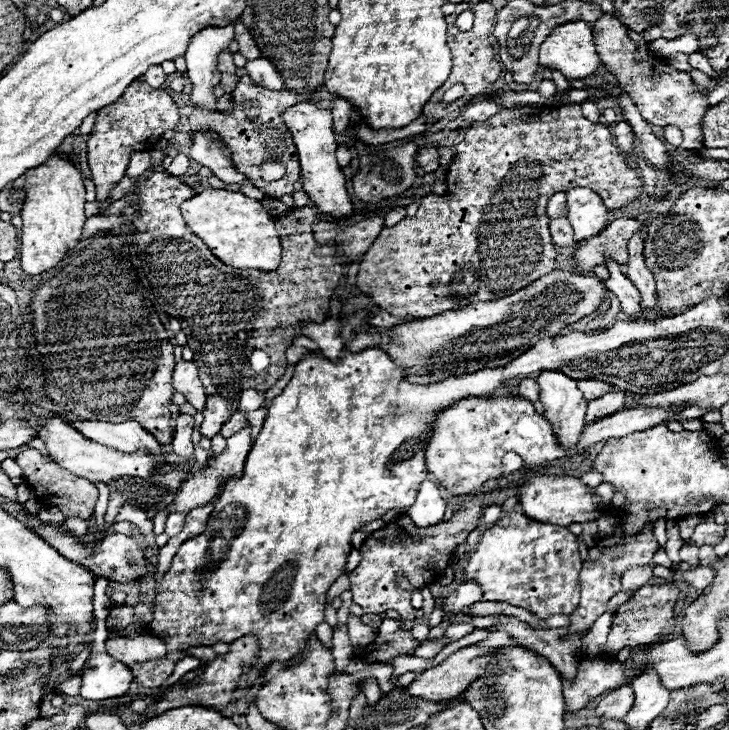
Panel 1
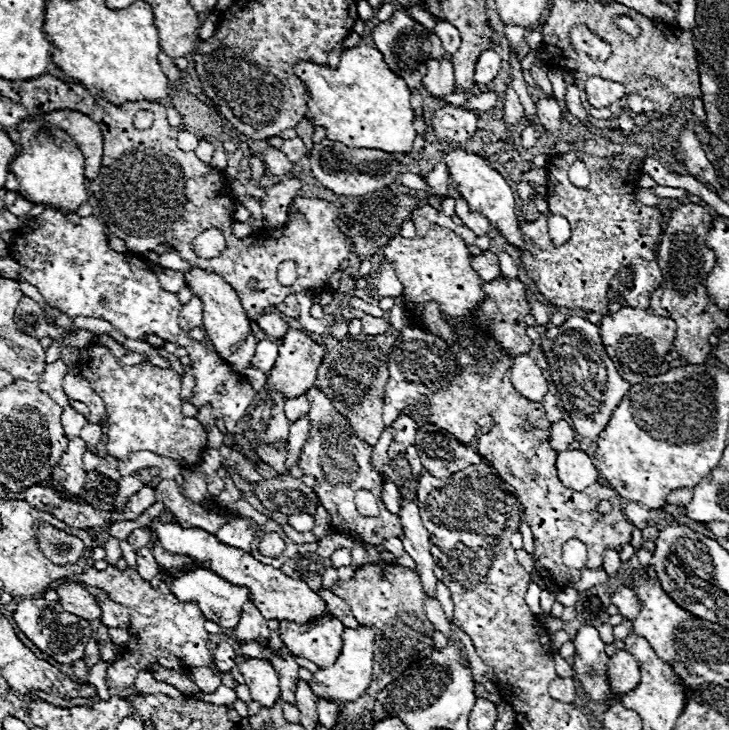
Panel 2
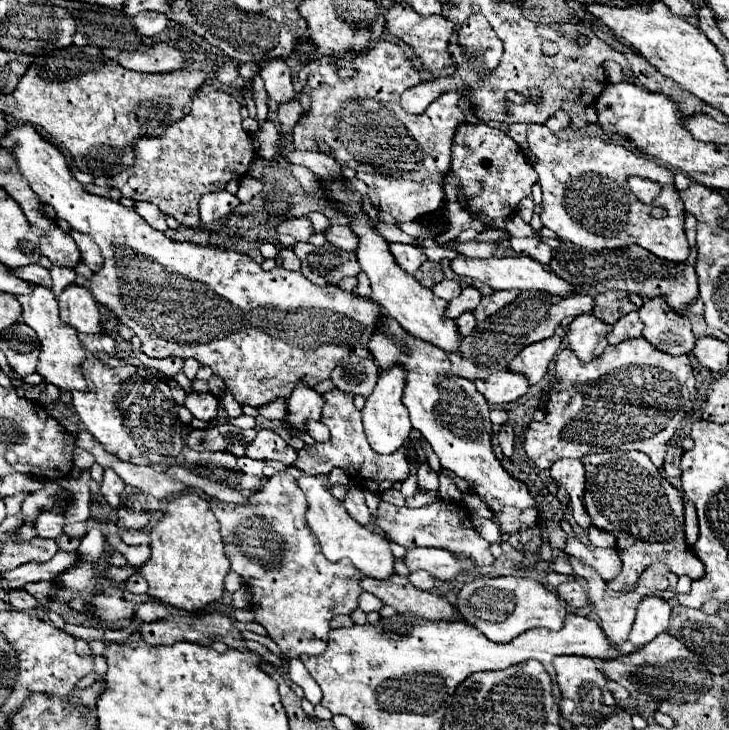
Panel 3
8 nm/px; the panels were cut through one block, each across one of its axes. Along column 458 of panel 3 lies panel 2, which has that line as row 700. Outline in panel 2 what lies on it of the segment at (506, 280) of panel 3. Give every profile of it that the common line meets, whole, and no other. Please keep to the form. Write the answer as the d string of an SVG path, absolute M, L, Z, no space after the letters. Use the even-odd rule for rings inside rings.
M248 658L240 664L240 672L244 676L244 684L250 688L252 698L262 706L270 708L280 698L278 674L276 670L258 658Z

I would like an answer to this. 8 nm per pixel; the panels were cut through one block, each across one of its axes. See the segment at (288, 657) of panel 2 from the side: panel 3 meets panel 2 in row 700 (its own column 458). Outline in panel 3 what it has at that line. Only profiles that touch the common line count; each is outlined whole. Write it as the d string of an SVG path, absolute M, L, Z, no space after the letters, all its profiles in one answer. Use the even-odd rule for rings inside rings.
M444 278L442 282L438 282L438 284L432 288L432 292L434 292L438 298L452 300L452 298L456 298L462 290L460 290L460 286L458 286L458 280L448 280L448 278Z

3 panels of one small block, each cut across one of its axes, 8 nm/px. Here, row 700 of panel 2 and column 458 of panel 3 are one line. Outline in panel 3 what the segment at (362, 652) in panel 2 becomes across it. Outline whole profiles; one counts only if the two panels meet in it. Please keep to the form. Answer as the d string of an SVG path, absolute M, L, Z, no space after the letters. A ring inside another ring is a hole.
M320 178L320 188L322 188L324 196L334 204L334 210L342 212L350 220L350 230L360 240L358 248L356 248L356 258L358 258L362 272L366 272L366 276L370 278L372 302L386 308L388 314L392 314L392 318L396 318L400 322L400 326L404 326L404 330L408 330L408 334L414 334L416 338L432 342L434 346L442 348L444 352L460 352L460 334L456 330L456 324L454 324L454 320L444 318L444 310L446 310L448 302L440 300L436 294L432 294L432 290L422 286L412 274L406 274L404 270L400 270L400 266L396 264L396 260L390 252L390 244L378 234L370 216L362 210L362 202L364 202L362 194L356 192L352 186L346 184L346 180L340 180L340 178Z

